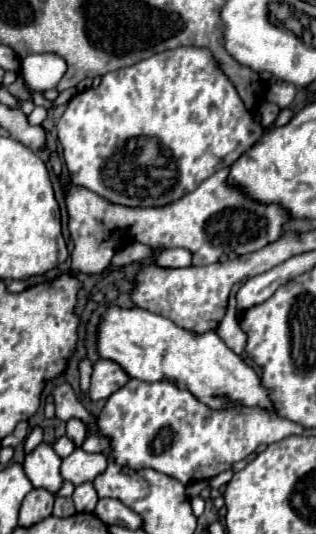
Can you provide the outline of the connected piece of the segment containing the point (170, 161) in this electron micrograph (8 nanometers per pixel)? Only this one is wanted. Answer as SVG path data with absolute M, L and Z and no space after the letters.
M175 48L139 64L109 72L101 78L97 88L79 92L67 104L67 110L57 124L57 132L73 184L87 188L113 204L149 208L183 198L219 168L233 164L247 146L251 148L263 136L263 126L253 122L253 116L245 108L235 86L221 72L209 50Z

